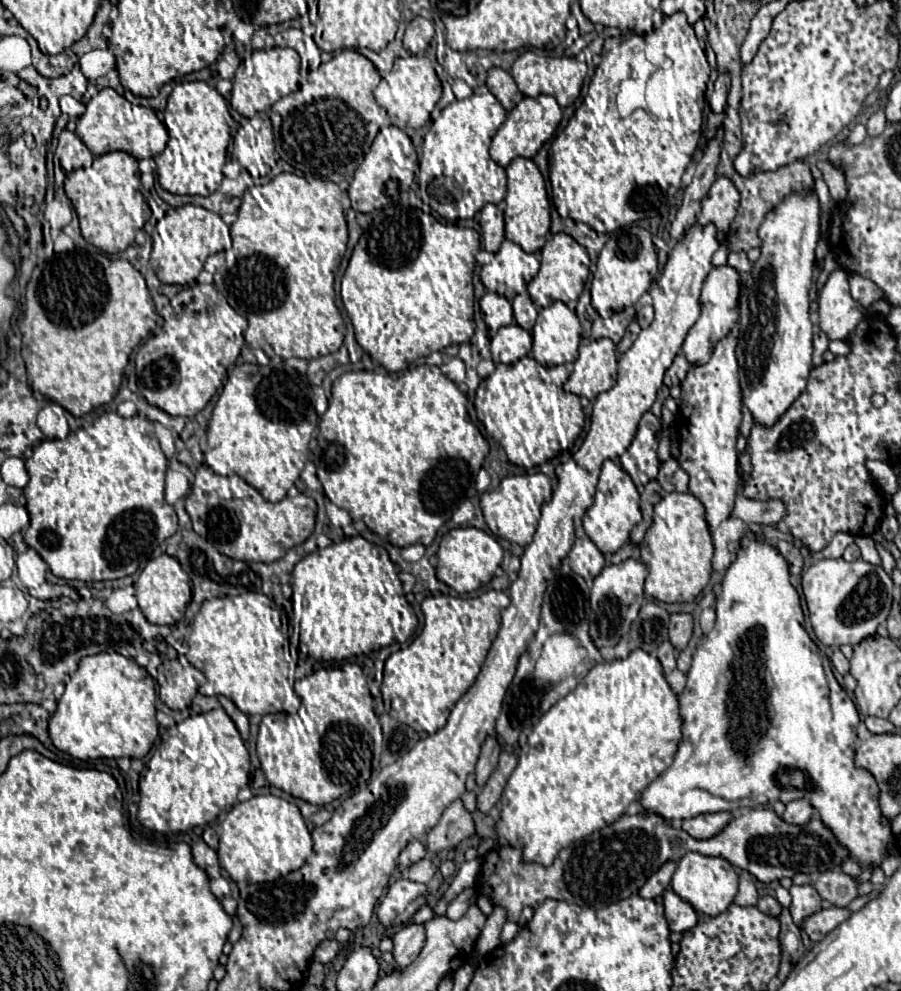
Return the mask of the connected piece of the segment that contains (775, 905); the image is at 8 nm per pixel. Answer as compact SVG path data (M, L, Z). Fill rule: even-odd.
M764 895L764 897L760 897L760 901L758 901L758 905L756 905L764 915L770 915L770 917L778 917L780 915L780 911L782 911L782 907L780 907L780 903L774 899L774 897L770 897L770 895Z

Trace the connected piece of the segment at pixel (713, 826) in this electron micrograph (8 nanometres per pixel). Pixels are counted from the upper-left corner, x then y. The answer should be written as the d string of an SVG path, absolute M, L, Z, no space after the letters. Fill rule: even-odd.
M704 813L704 815L684 819L682 829L696 839L714 837L730 821L730 817L732 817L730 813Z

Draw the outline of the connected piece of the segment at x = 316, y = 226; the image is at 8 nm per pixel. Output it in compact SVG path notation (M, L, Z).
M280 173L270 183L253 186L244 193L238 219L230 225L230 235L232 248L225 255L216 253L208 257L204 269L214 275L214 285L230 307L248 319L248 329L244 333L248 347L284 359L316 359L338 351L344 339L344 321L335 303L334 276L348 243L347 222L338 201L338 185L316 177L309 181L302 174Z

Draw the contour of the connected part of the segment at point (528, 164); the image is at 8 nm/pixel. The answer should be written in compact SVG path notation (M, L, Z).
M516 157L508 167L508 195L506 195L506 239L518 243L526 253L536 253L544 247L550 233L550 201L546 183L532 159Z

